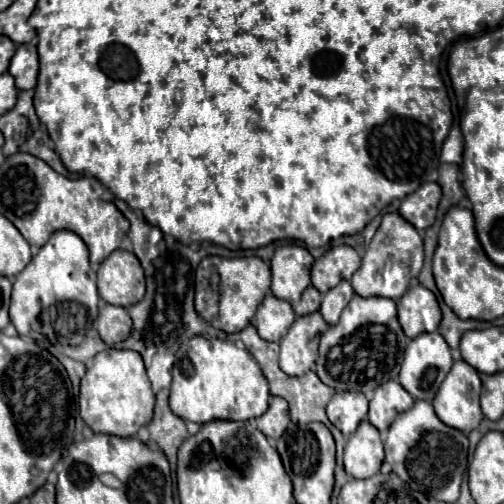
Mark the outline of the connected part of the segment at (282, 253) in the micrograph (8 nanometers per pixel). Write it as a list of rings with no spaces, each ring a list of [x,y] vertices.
[[[284,245],[274,251],[270,261],[272,269],[272,293],[288,303],[296,303],[302,291],[310,285],[312,255],[298,245]]]

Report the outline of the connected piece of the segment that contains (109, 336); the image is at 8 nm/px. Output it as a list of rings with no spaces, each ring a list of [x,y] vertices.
[[[104,305],[98,315],[98,333],[104,343],[116,345],[130,337],[132,333],[132,319],[124,307],[116,305]]]

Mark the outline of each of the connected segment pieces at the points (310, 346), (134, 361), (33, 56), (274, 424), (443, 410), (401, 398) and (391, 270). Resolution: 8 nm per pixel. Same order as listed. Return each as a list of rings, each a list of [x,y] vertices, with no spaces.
[[[320,313],[296,317],[290,331],[280,341],[280,369],[290,377],[300,377],[310,371],[318,357],[320,335],[328,323]]]
[[[108,349],[98,353],[80,381],[80,417],[94,433],[132,437],[142,425],[152,421],[154,393],[144,369],[144,361],[136,351]]]
[[[36,41],[18,45],[16,55],[10,63],[10,75],[16,79],[16,89],[28,91],[36,87],[38,79],[38,53],[36,53]]]
[[[270,397],[268,411],[256,419],[258,429],[270,439],[280,439],[288,423],[290,423],[288,403],[282,397]]]
[[[456,361],[432,403],[440,421],[452,425],[452,429],[470,433],[484,419],[478,397],[480,397],[478,371],[464,361]]]
[[[386,381],[380,385],[380,389],[374,391],[374,397],[370,401],[368,421],[384,435],[398,413],[410,409],[414,405],[414,399],[410,393],[398,383],[398,381]]]
[[[388,213],[382,217],[382,223],[366,247],[364,259],[360,269],[352,275],[352,289],[360,297],[388,297],[388,299],[400,299],[404,291],[408,289],[408,283],[412,277],[416,277],[422,269],[424,261],[424,247],[418,231],[408,225],[398,213]]]

